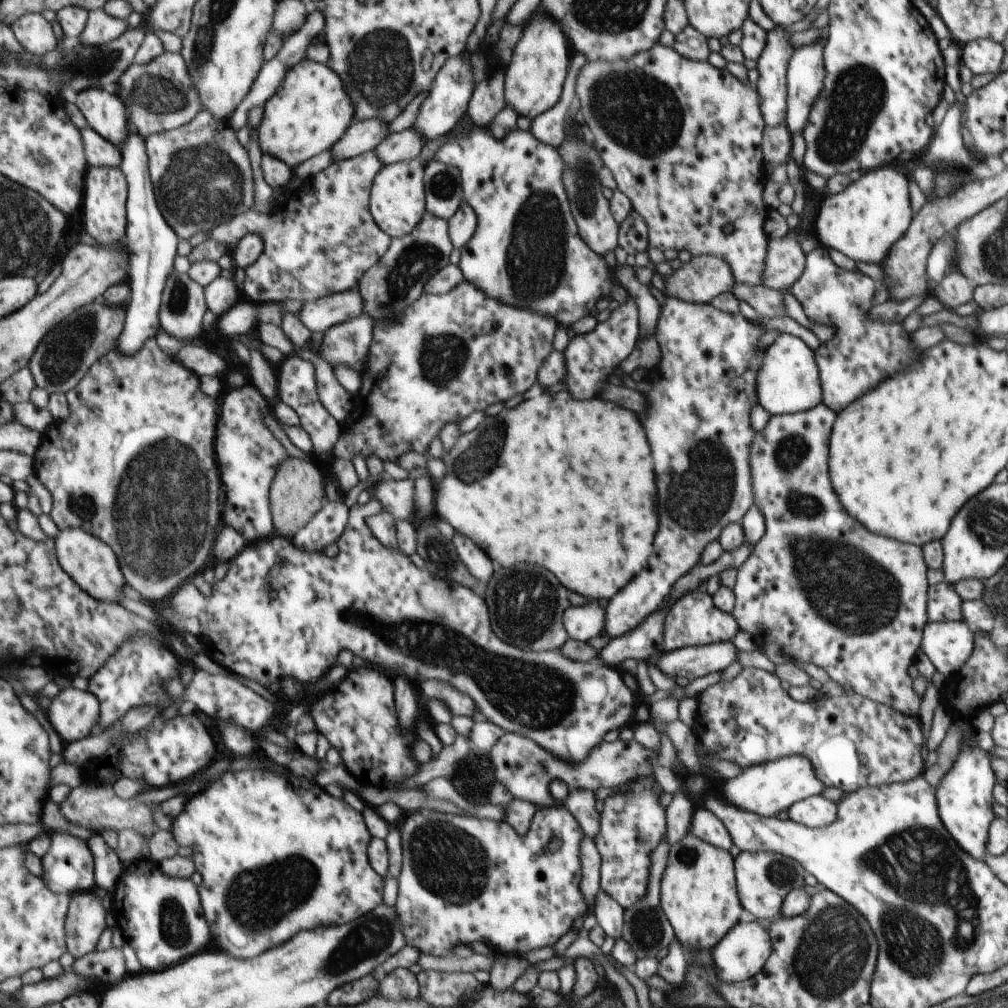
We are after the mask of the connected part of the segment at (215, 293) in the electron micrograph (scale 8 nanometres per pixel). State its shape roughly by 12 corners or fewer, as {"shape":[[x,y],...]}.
{"shape":[[234,278],[206,287],[209,308],[224,316],[245,298]]}

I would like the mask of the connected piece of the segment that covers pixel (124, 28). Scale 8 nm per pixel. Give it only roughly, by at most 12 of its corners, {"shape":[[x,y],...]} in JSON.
{"shape":[[94,10],[80,42],[104,45],[130,28],[126,19]]}

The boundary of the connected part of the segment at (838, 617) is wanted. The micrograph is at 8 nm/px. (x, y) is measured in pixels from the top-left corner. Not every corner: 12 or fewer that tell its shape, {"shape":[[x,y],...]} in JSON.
{"shape":[[837,412],[754,442],[758,647],[918,716],[923,547],[845,512]]}

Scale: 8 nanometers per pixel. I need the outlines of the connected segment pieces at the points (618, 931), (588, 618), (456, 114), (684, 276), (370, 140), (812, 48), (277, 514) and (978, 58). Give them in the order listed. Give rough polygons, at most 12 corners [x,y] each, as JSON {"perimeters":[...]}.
{"perimeters":[[[602,890],[595,897],[597,924],[622,938],[624,910]],[[570,606],[564,628],[569,639],[588,643],[605,634],[604,608]],[[451,57],[413,126],[425,142],[466,114],[475,82],[470,59]],[[716,255],[693,257],[667,278],[665,294],[710,303],[736,284]],[[380,118],[357,120],[333,149],[336,161],[375,150],[388,136]],[[824,40],[796,48],[786,72],[790,133],[822,91]],[[290,457],[272,489],[279,535],[294,538],[323,510],[318,466]],[[991,39],[967,43],[961,63],[974,75],[998,75],[1004,50]]]}

